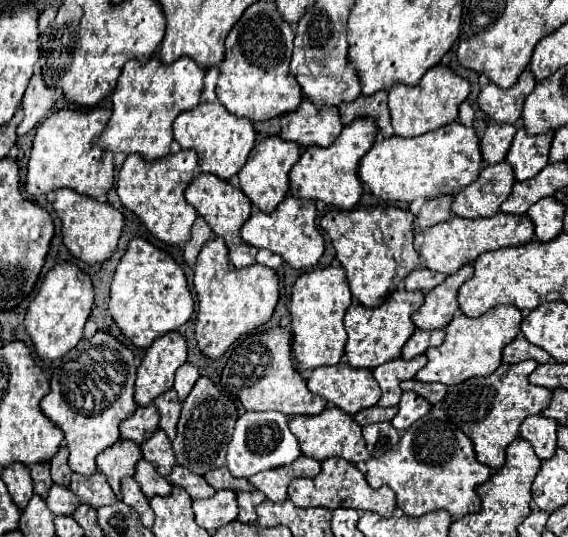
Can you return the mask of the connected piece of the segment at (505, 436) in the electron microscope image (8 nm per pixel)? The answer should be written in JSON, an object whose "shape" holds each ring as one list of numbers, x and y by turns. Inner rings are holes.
{"shape":[[537,362,501,364,491,376,467,380,459,386,449,386,443,400,443,410,451,422,463,430,475,448,477,460,489,468,499,470,505,462,505,448,519,438,519,426,527,416,539,414,549,406,551,392,547,388,537,388,529,382,529,374,537,368]]}

